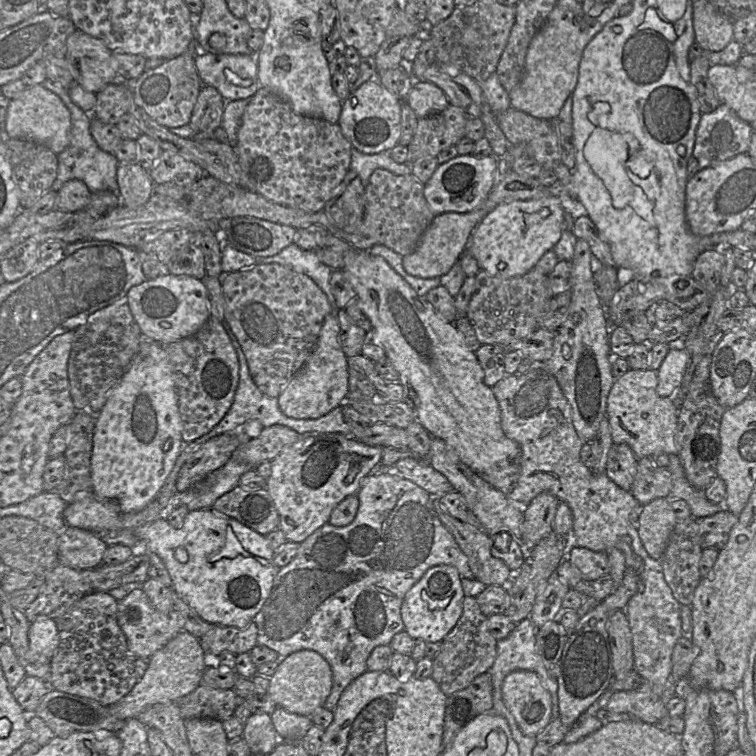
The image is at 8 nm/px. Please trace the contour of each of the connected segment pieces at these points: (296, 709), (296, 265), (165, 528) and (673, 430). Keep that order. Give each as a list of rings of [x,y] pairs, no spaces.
[[[300,650],[290,654],[286,658],[280,658],[279,665],[274,675],[270,678],[268,695],[277,707],[282,707],[291,713],[310,717],[317,708],[324,706],[331,689],[332,671],[329,663],[316,651]]]
[[[291,244],[274,256],[256,259],[258,265],[277,263],[310,277],[326,295],[333,313],[338,310],[330,286],[333,269],[323,264],[314,250],[303,250],[296,244]]]
[[[211,508],[189,511],[180,528],[172,527],[166,518],[159,517],[145,528],[142,541],[147,551],[163,561],[172,579],[172,589],[204,621],[213,625],[248,626],[269,597],[280,569],[274,564],[275,552],[264,535]]]
[[[629,369],[615,379],[607,400],[606,417],[609,422],[613,444],[627,444],[637,459],[652,457],[661,453],[677,455],[678,407],[671,398],[660,397],[656,392],[657,373],[650,369]]]

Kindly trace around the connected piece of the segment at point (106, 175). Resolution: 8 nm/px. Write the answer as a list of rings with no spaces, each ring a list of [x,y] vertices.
[[[46,79],[41,85],[56,94],[62,100],[71,116],[70,143],[65,150],[57,154],[57,176],[50,190],[58,191],[66,181],[78,179],[86,184],[91,193],[108,190],[119,197],[119,187],[116,179],[119,162],[112,153],[101,150],[92,137],[90,132],[92,115],[84,112],[74,104],[69,96],[68,89],[63,88],[60,84]]]

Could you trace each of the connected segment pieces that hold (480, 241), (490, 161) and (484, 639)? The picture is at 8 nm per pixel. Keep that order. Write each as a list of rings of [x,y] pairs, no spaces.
[[[559,197],[504,202],[476,226],[466,250],[476,259],[480,270],[491,276],[502,279],[522,276],[559,241],[563,220],[564,209]]]
[[[457,155],[438,165],[429,181],[424,185],[424,196],[432,213],[437,216],[445,212],[467,213],[478,207],[494,186],[495,158],[474,155]]]
[[[464,596],[462,602],[462,615],[441,643],[441,650],[433,659],[433,672],[431,678],[438,684],[439,688],[447,697],[466,688],[476,677],[488,672],[496,659],[497,640],[490,633],[488,629],[488,617],[480,610],[475,597]]]

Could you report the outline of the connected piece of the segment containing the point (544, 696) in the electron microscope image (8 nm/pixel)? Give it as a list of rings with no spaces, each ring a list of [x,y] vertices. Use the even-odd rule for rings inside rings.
[[[516,670],[503,680],[502,697],[521,731],[535,736],[552,720],[552,699],[538,675]]]

